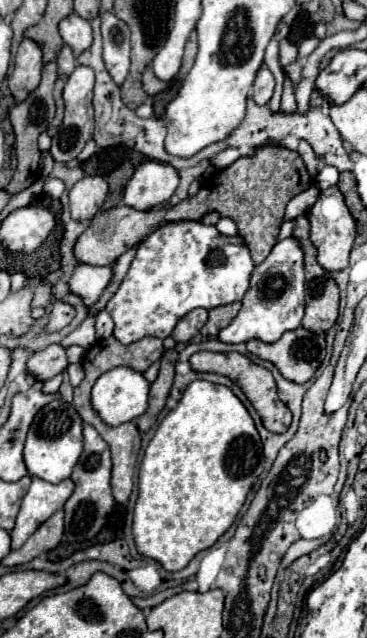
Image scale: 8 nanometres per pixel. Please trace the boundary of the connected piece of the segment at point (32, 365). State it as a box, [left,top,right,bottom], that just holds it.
[28,344,68,380]

